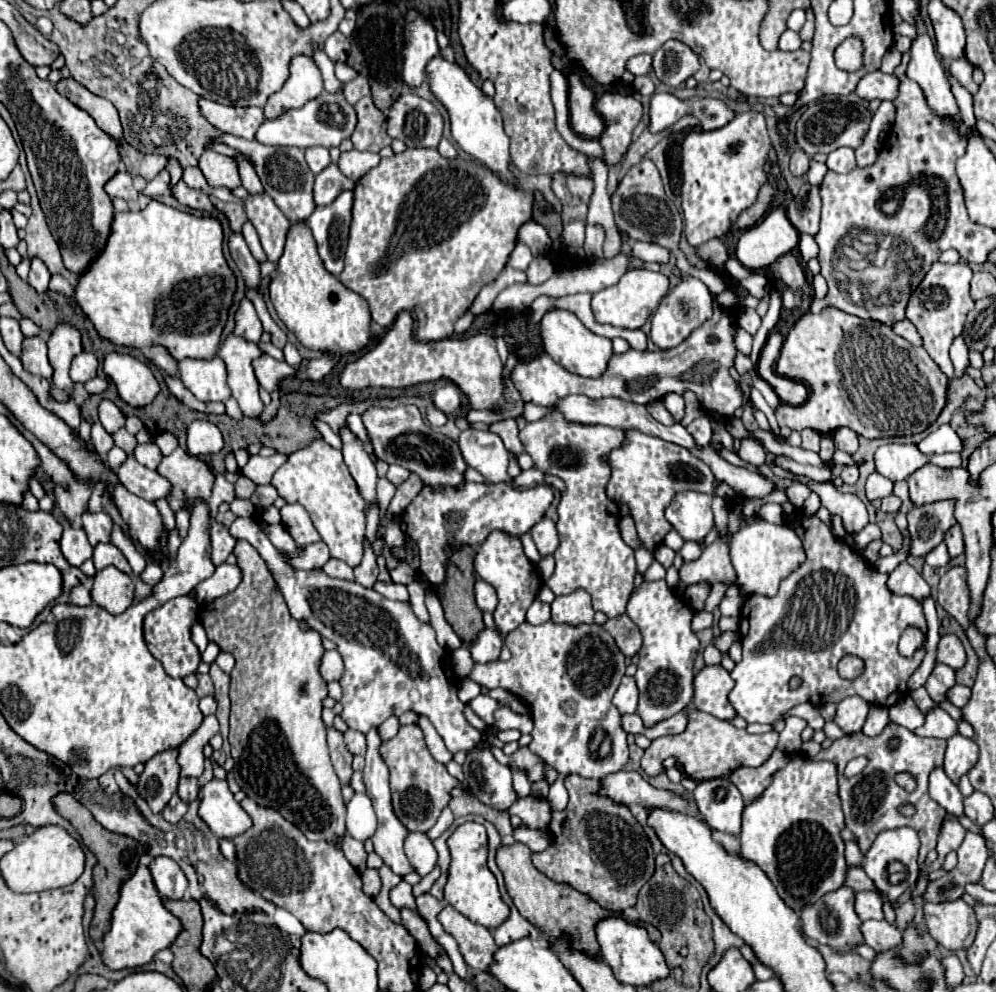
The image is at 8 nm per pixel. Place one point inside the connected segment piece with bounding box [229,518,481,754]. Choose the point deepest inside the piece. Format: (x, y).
(393, 663)

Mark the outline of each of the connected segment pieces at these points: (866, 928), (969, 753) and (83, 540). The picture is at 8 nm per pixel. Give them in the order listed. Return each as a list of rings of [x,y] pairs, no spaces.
[[[867,920],[861,924],[861,934],[867,946],[871,946],[877,952],[883,952],[887,948],[899,948],[901,946],[901,932],[895,924],[889,924],[883,920]]]
[[[955,734],[947,740],[947,752],[945,752],[945,762],[943,768],[947,776],[959,784],[959,778],[969,774],[969,770],[979,762],[979,748],[973,740]]]
[[[65,528],[61,536],[61,552],[71,566],[81,566],[91,558],[93,546],[89,544],[83,528]]]

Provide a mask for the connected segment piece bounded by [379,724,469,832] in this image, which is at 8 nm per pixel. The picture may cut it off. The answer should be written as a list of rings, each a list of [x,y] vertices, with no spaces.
[[[417,724],[401,726],[399,734],[395,738],[381,744],[379,754],[391,772],[389,780],[391,780],[393,812],[409,832],[427,832],[437,822],[441,810],[451,800],[451,796],[449,796],[451,788],[461,788],[463,792],[469,792],[467,784],[459,782],[455,776],[451,776],[447,772],[447,768],[443,764],[433,760],[433,756],[429,754],[429,748],[425,744],[423,732]]]

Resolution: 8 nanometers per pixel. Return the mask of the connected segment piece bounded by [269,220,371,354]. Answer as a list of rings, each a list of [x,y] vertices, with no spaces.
[[[303,220],[291,224],[287,232],[285,250],[277,262],[277,276],[269,280],[269,298],[279,320],[307,348],[347,354],[361,350],[371,340],[371,316],[367,312],[367,302],[357,292],[345,288],[339,278],[323,268],[315,238]]]

